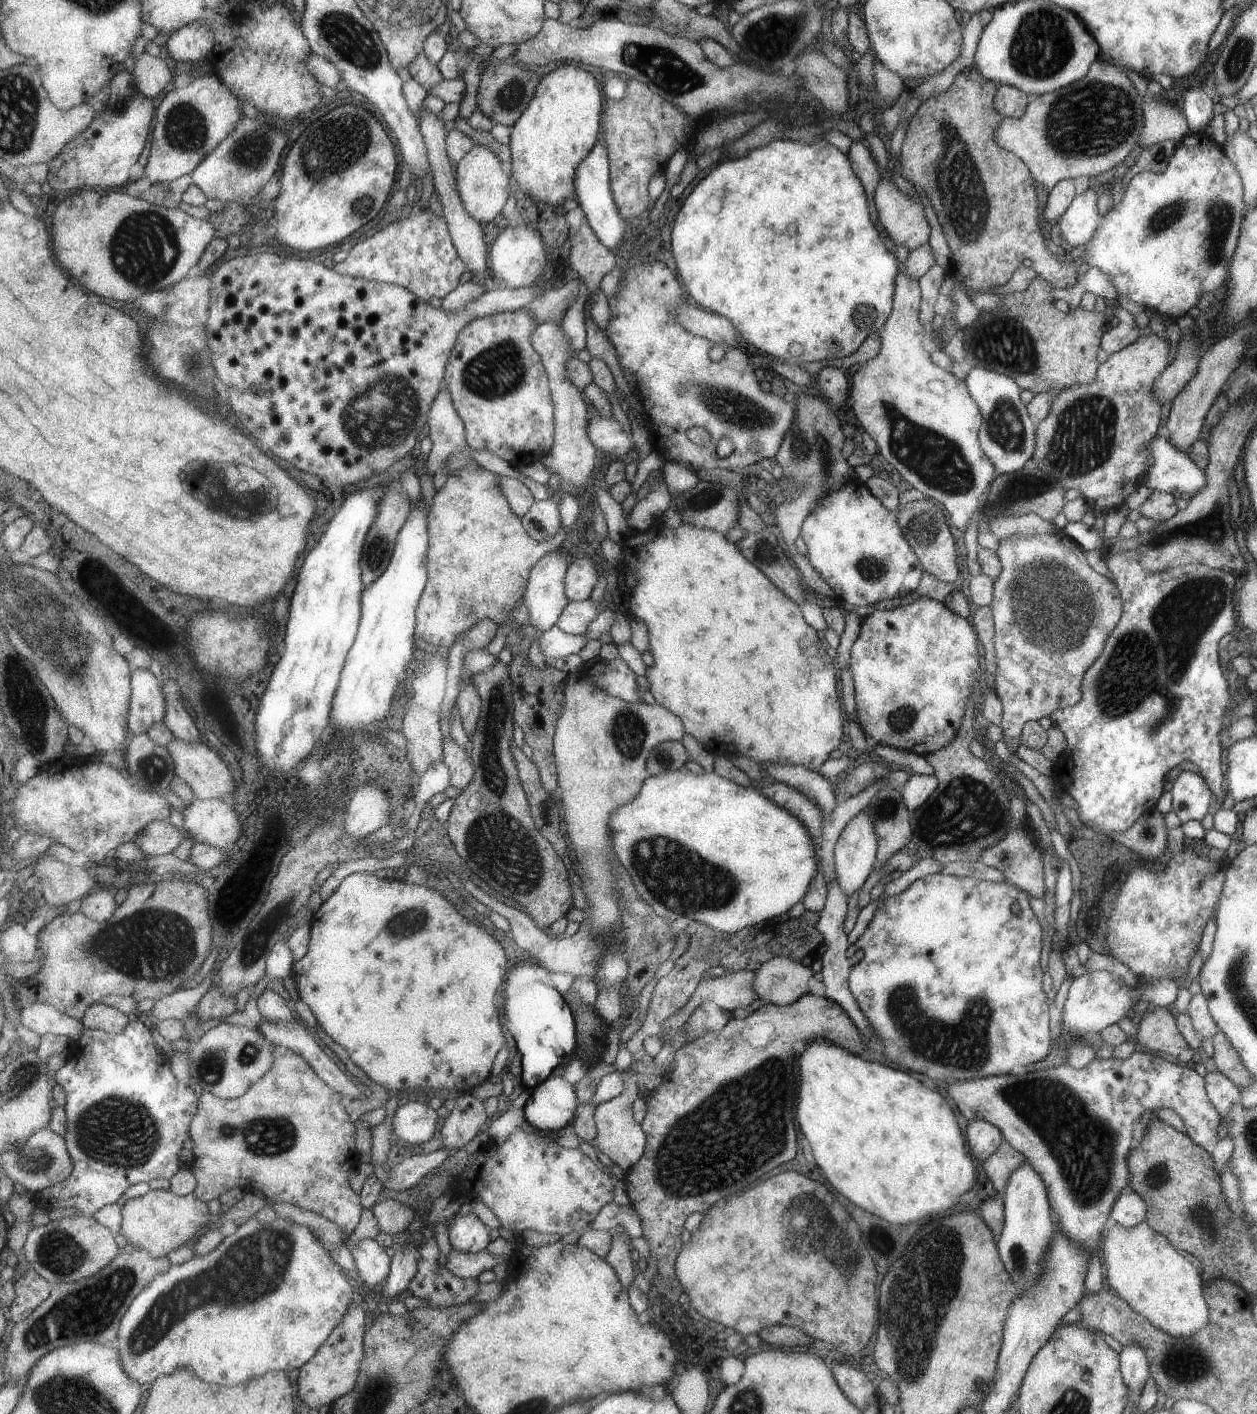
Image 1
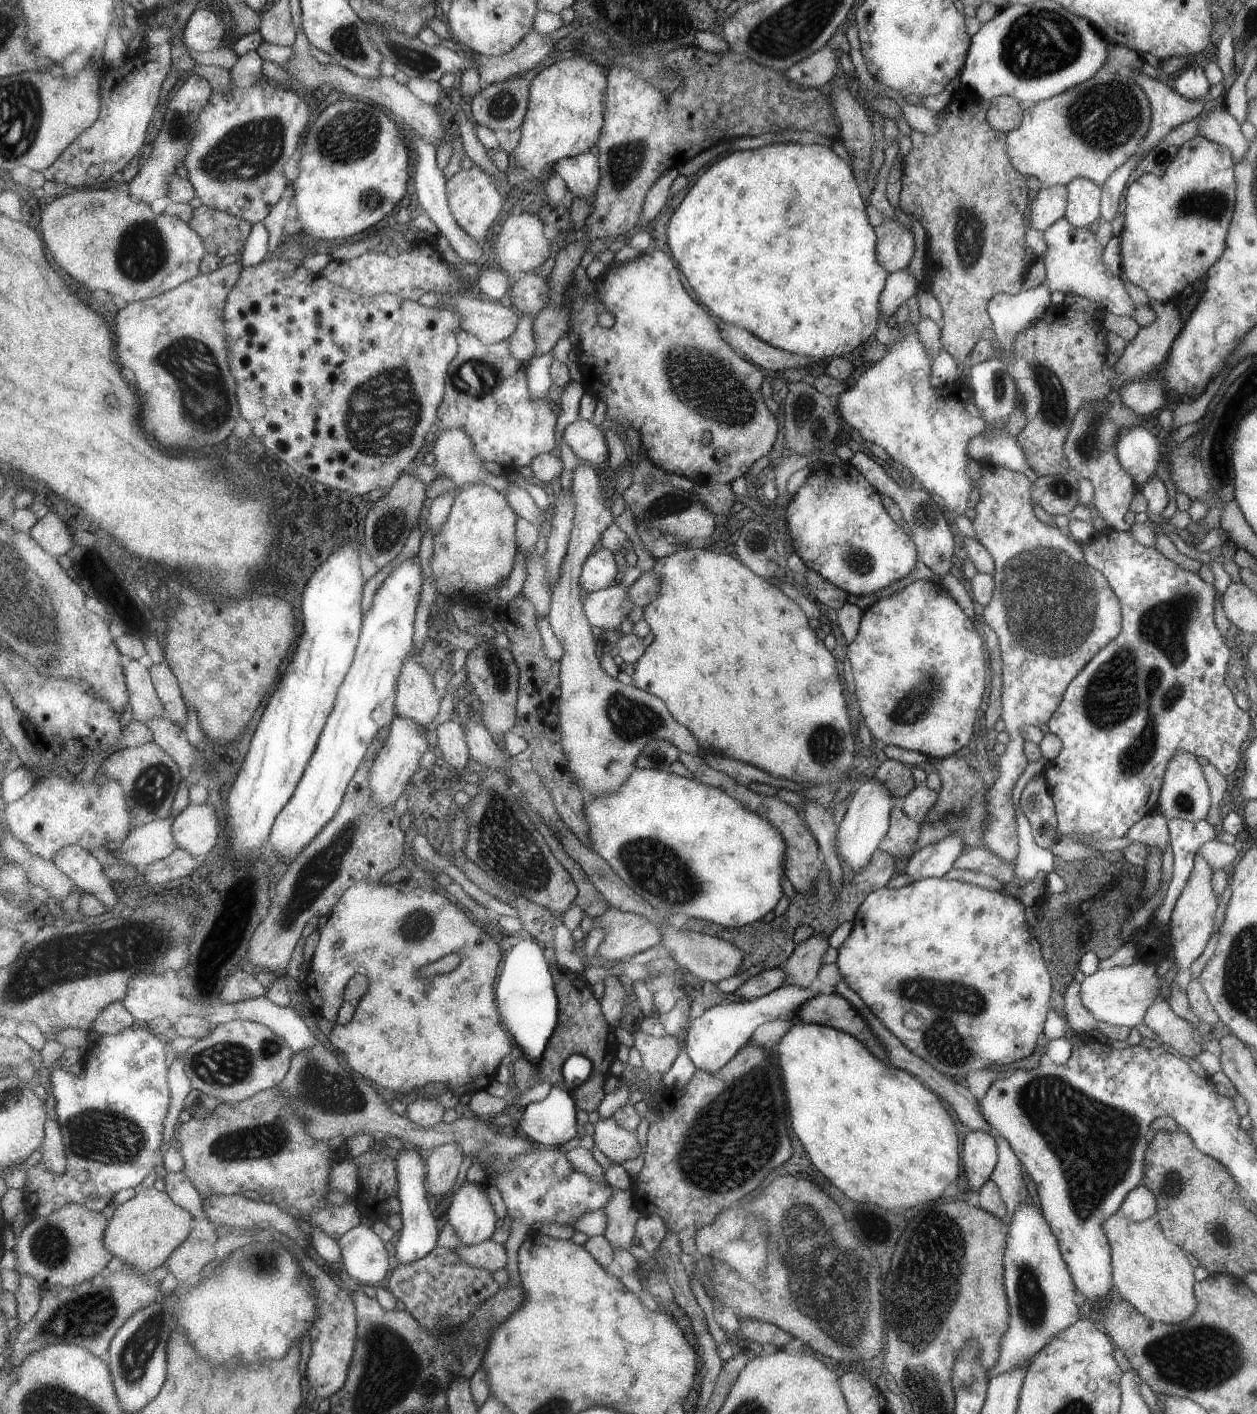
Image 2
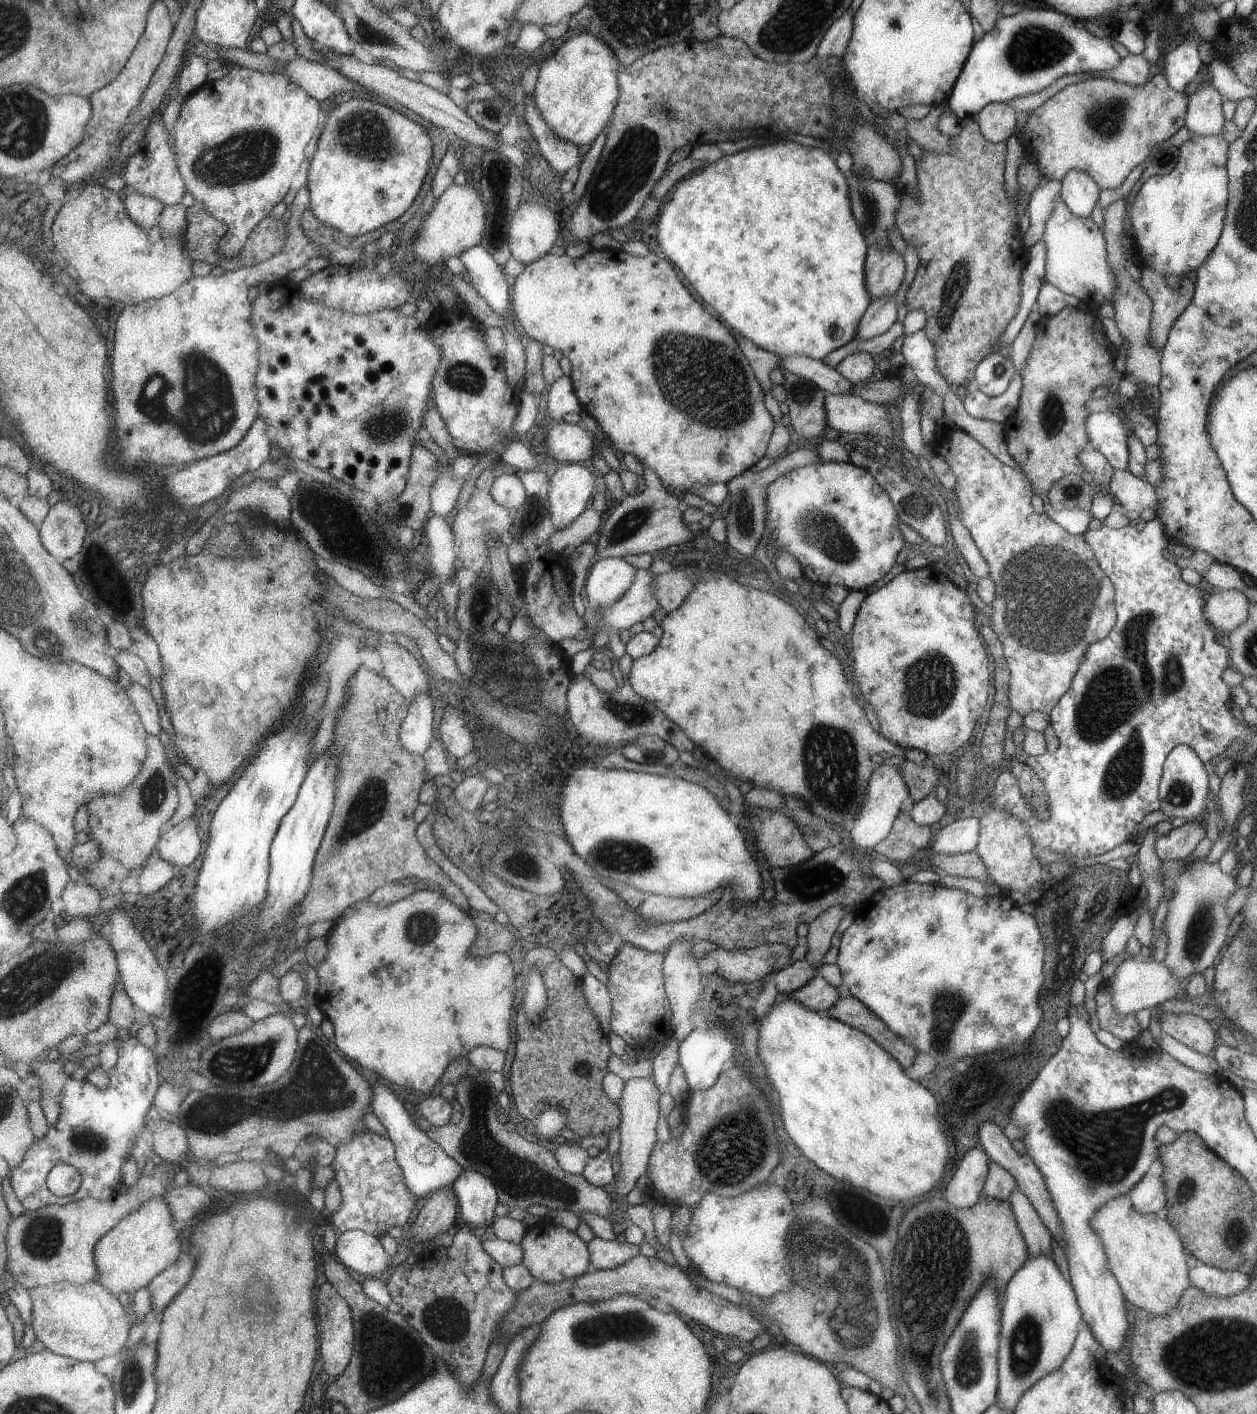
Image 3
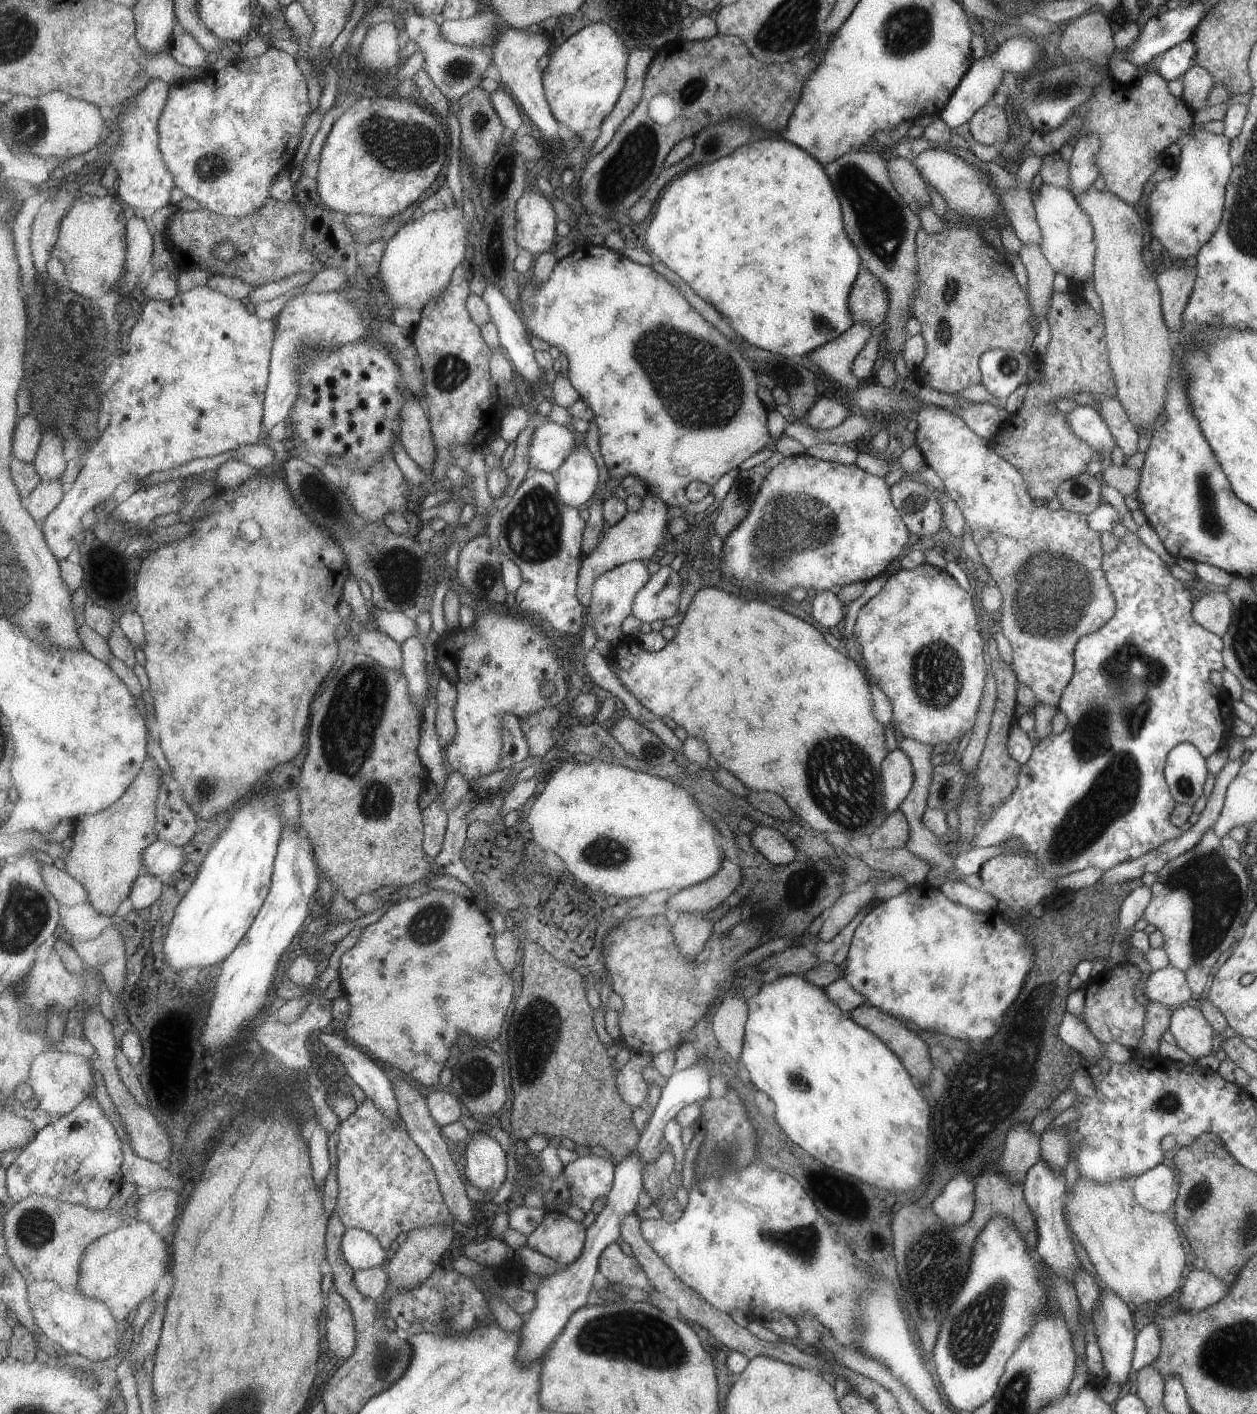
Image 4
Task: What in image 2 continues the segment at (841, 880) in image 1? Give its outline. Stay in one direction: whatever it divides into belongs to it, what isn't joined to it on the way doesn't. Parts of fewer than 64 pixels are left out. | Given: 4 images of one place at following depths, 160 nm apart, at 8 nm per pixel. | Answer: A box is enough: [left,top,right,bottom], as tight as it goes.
[836,779,893,872]

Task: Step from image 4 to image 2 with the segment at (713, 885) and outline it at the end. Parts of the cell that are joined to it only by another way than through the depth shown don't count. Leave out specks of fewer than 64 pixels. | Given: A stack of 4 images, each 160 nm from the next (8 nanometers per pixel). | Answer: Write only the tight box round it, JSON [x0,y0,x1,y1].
[594,907,661,964]

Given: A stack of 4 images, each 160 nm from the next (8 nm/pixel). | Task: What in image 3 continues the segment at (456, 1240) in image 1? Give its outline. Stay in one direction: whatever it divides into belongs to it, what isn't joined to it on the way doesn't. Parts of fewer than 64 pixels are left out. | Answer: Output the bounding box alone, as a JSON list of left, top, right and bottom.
[453,1169,500,1228]

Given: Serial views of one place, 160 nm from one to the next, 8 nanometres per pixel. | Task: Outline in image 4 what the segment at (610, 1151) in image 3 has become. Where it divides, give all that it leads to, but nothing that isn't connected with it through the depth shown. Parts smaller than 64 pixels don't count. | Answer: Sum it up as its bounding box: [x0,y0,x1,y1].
[563,1155,616,1212]

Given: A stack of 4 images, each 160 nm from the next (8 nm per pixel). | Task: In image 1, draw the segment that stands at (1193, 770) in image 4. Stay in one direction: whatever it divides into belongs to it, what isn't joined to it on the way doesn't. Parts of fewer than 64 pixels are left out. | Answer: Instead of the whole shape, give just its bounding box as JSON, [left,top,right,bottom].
[1168,770,1212,823]

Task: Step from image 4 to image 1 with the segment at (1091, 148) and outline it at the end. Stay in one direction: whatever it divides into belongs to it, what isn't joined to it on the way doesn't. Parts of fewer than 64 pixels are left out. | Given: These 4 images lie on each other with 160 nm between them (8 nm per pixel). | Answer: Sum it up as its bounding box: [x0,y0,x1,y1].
[1054,186,1098,248]

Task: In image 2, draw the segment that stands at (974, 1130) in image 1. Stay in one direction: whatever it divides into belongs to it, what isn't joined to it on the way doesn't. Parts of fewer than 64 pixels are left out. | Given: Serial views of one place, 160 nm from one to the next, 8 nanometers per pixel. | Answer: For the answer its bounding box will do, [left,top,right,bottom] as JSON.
[961,1130,996,1196]

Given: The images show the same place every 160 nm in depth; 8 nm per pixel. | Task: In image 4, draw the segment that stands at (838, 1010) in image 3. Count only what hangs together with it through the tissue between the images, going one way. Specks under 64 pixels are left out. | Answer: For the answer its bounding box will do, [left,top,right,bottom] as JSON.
[847,1005,931,1084]

